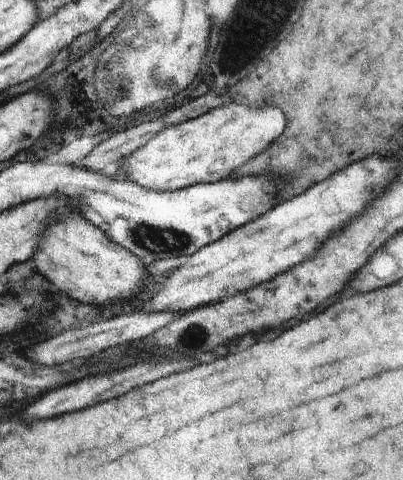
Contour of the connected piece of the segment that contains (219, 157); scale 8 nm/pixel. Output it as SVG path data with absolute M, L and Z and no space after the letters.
M229 100L197 118L168 125L125 158L122 168L128 180L162 192L217 182L232 177L246 162L266 151L284 127L286 119L280 107L248 107Z

